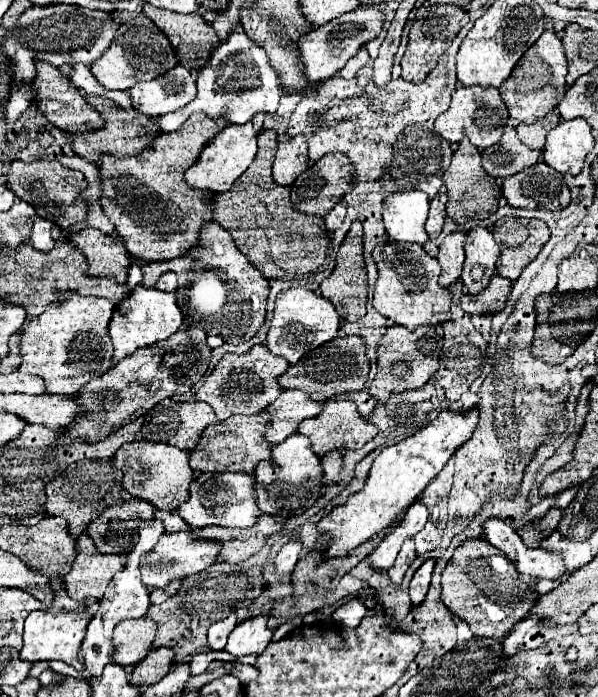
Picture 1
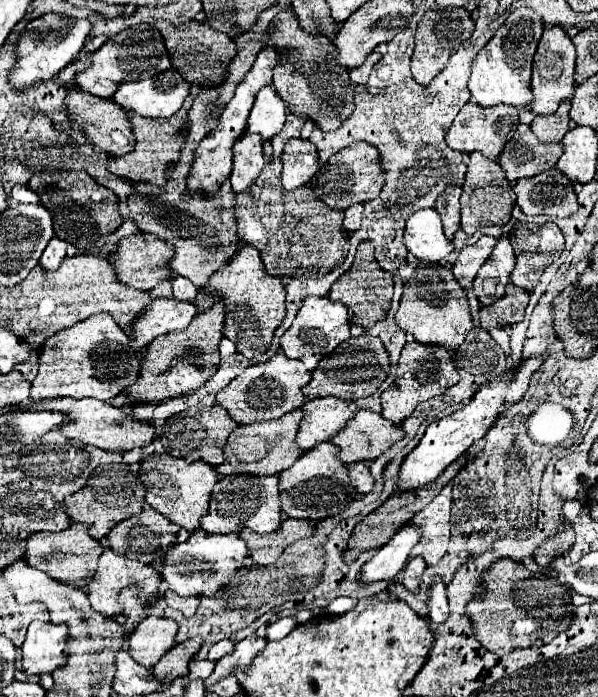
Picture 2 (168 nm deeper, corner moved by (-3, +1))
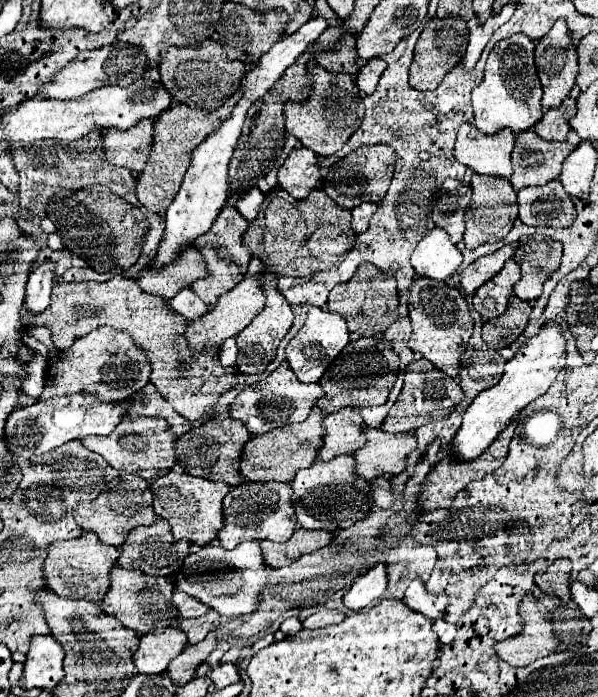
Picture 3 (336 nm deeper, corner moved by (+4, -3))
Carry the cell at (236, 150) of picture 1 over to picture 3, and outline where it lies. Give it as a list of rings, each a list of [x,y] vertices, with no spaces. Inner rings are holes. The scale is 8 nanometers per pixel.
[[[252,188],[250,192],[242,194],[236,198],[238,202],[238,212],[248,220],[248,222],[254,222],[260,214],[260,208],[264,204],[264,194],[258,190],[258,188]]]

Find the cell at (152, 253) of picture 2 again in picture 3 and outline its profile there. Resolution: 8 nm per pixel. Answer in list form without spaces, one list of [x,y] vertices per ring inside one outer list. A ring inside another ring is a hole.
[[[188,248],[180,254],[180,258],[176,258],[176,262],[172,262],[170,266],[164,266],[162,270],[154,270],[154,268],[142,270],[138,284],[142,290],[150,294],[158,294],[170,300],[180,290],[190,288],[192,282],[206,278],[206,274],[208,274],[208,268],[200,252],[196,252],[196,248]]]

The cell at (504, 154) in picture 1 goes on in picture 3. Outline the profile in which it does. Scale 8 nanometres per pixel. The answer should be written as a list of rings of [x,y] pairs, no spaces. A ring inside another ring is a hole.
[[[534,130],[516,136],[516,146],[512,152],[514,174],[510,184],[518,192],[524,186],[544,186],[560,176],[564,158],[578,144],[570,142],[548,142],[542,140]]]

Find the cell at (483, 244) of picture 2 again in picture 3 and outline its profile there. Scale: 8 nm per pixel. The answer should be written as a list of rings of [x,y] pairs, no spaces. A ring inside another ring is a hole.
[[[502,246],[500,250],[496,250],[492,256],[484,256],[476,262],[472,262],[464,272],[462,272],[462,290],[466,290],[466,294],[474,294],[484,282],[488,282],[488,278],[494,278],[502,268],[504,262],[508,262],[510,258],[514,258],[514,246]]]

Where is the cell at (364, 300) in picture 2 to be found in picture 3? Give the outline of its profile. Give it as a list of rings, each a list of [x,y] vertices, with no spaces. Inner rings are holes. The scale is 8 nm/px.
[[[362,264],[350,282],[338,284],[330,292],[326,308],[330,312],[342,314],[348,322],[350,332],[356,332],[360,336],[374,336],[374,334],[386,332],[400,318],[396,280],[394,280],[394,276],[376,270],[376,266],[372,266],[372,264]]]

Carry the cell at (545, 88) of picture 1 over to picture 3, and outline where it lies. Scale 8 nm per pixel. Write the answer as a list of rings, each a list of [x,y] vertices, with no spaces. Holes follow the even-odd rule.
[[[558,20],[554,24],[554,28],[538,40],[536,44],[536,68],[538,68],[538,76],[544,88],[544,98],[542,98],[542,106],[544,108],[556,108],[562,104],[562,100],[570,94],[570,90],[576,84],[576,74],[578,74],[578,54],[576,54],[576,46],[572,42],[570,30],[566,26],[566,20]]]

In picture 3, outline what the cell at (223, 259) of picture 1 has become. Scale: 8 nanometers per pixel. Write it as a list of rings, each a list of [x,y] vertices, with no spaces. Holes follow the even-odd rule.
[[[260,274],[260,282],[262,282],[262,288],[266,292],[266,306],[252,320],[252,324],[248,324],[248,328],[244,328],[236,336],[236,344],[238,344],[236,366],[238,366],[240,374],[260,374],[260,372],[264,372],[266,366],[276,358],[276,348],[278,348],[280,340],[292,328],[292,320],[294,320],[294,314],[292,314],[292,310],[286,302],[286,298],[276,290],[276,282],[270,278],[270,274]]]

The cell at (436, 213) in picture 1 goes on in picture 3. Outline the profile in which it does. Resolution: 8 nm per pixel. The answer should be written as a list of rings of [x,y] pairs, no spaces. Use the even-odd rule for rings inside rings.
[[[444,180],[440,194],[434,202],[434,210],[432,210],[432,220],[436,222],[436,226],[444,228],[450,234],[452,242],[460,242],[464,236],[464,214],[470,206],[472,200],[472,190],[468,184],[460,182],[460,180]]]

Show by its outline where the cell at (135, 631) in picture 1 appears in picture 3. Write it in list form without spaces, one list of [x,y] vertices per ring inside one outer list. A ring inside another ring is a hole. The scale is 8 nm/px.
[[[180,628],[152,630],[140,638],[140,648],[134,654],[134,662],[140,674],[162,674],[176,654],[188,646],[188,638]]]

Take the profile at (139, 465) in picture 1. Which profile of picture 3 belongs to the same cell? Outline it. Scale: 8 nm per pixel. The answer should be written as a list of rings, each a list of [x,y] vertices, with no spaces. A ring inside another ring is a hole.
[[[170,470],[164,476],[152,480],[150,488],[154,492],[154,510],[160,518],[170,522],[176,540],[188,538],[190,542],[198,546],[206,546],[216,540],[220,526],[224,526],[222,500],[230,490],[228,484],[210,482],[204,478],[196,478],[190,474],[180,474],[176,470]]]

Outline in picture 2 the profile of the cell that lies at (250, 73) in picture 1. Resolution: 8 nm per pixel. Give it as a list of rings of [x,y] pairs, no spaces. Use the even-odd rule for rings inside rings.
[[[263,86],[263,90],[259,90],[259,94],[255,96],[247,132],[257,132],[263,140],[269,140],[271,136],[281,132],[285,124],[285,114],[287,106],[283,98],[279,98],[273,86]]]

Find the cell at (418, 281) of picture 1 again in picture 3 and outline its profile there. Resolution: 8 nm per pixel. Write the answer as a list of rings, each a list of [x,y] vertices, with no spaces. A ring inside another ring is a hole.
[[[424,278],[424,290],[420,286],[412,288],[410,320],[412,320],[412,338],[408,342],[410,350],[422,354],[438,370],[456,378],[460,374],[460,358],[474,332],[470,306],[466,302],[466,298],[460,294],[460,290],[448,286],[446,282],[436,282],[432,278]]]

